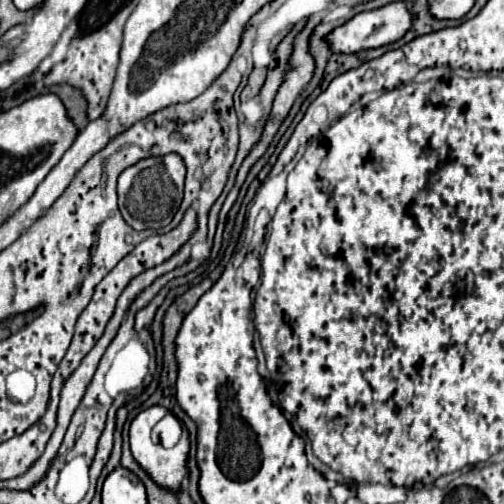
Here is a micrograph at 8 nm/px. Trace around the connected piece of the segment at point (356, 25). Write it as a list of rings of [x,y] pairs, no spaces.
[[[395,1],[395,3],[389,3],[389,5],[379,7],[375,11],[363,11],[359,15],[355,15],[351,21],[347,21],[345,25],[337,27],[329,35],[331,51],[335,51],[335,53],[357,53],[361,49],[373,49],[373,47],[395,43],[397,39],[401,39],[409,31],[411,19],[413,19],[413,15],[407,9],[405,1]]]

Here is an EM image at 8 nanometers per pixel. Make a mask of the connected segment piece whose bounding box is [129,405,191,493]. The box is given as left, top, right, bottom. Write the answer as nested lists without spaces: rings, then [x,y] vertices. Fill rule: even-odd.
[[[149,407],[145,411],[141,411],[133,423],[131,423],[131,431],[129,431],[129,441],[131,441],[131,453],[135,457],[135,461],[149,473],[149,477],[153,477],[153,481],[157,481],[157,485],[161,485],[163,489],[169,489],[173,493],[179,493],[181,487],[183,487],[183,481],[189,477],[189,449],[191,449],[191,443],[189,443],[189,431],[183,429],[183,435],[179,439],[179,443],[171,449],[165,449],[157,443],[153,443],[151,439],[151,431],[153,431],[153,425],[157,425],[163,417],[167,415],[167,409],[165,407]]]

